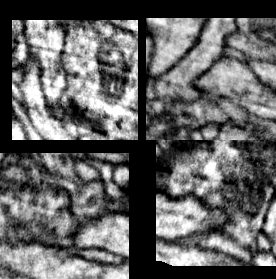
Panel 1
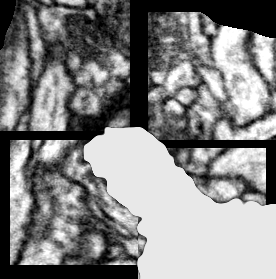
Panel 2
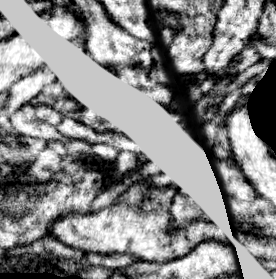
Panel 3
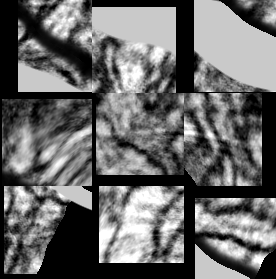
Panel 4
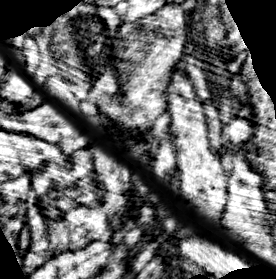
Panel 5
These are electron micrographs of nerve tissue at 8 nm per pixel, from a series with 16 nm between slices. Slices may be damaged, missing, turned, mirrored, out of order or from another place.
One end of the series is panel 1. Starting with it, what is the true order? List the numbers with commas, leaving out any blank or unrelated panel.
1, 2, 4, 3, 5

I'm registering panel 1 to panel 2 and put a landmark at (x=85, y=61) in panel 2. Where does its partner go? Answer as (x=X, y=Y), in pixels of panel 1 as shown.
(x=220, y=186)

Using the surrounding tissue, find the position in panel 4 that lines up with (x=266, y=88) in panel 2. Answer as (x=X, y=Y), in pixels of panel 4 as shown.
(x=153, y=249)

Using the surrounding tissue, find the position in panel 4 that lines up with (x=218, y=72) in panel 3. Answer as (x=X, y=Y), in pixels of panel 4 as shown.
(x=246, y=144)

